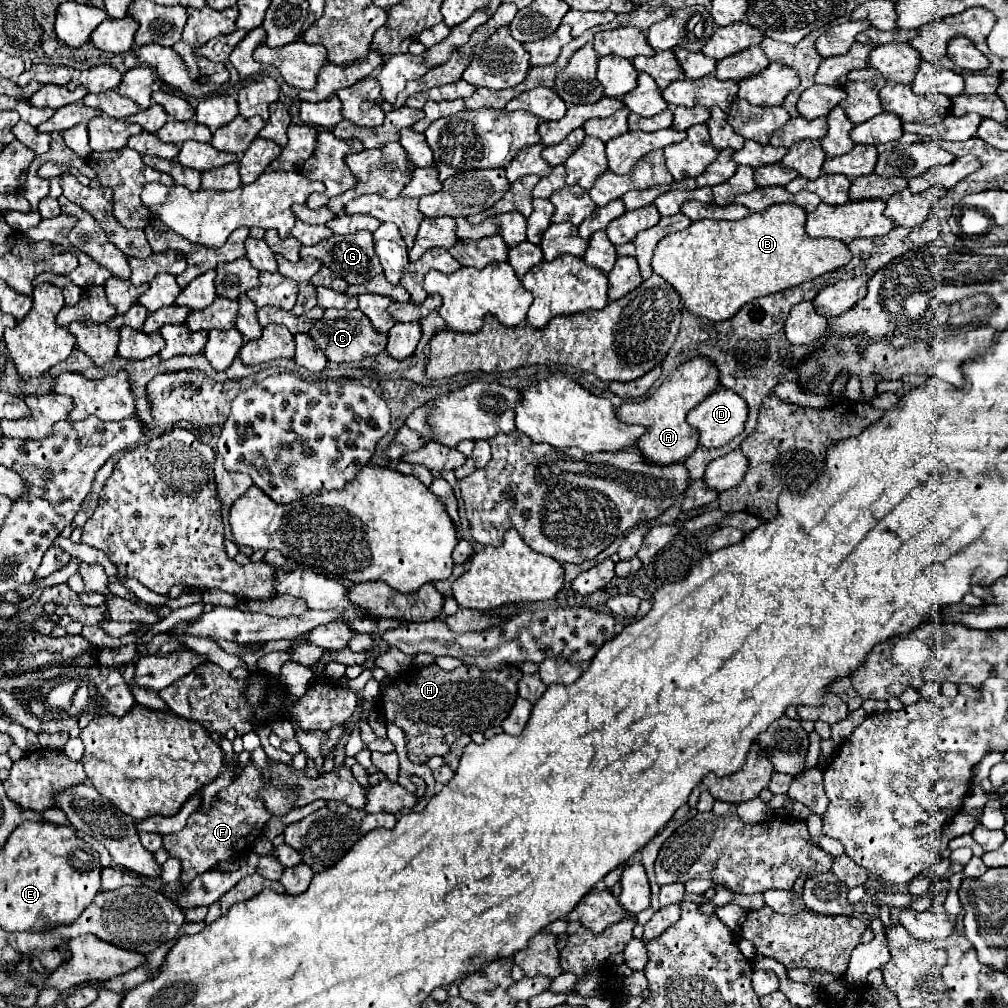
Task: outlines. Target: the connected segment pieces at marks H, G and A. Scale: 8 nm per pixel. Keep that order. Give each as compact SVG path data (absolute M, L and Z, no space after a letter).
M437 664L411 666L381 688L377 702L379 714L405 732L409 760L413 764L425 764L433 756L447 754L459 736L501 726L515 704L517 678L521 678L521 670L515 666L487 672L479 666L461 666L451 672L441 670Z
M361 230L355 234L345 234L345 236L329 236L327 240L321 240L319 244L313 246L301 246L301 258L305 256L315 256L321 264L331 268L337 276L345 278L349 284L365 284L377 274L383 272L375 250L373 250L373 234L369 230Z
M693 358L681 366L677 366L669 378L663 380L663 384L641 402L623 402L615 414L617 420L625 424L641 424L647 428L647 432L637 440L637 448L645 462L655 462L657 466L667 466L675 462L683 462L687 456L691 456L697 448L697 430L693 430L685 416L691 408L695 408L699 402L703 402L715 388L719 386L719 372L715 366L705 362L705 358Z

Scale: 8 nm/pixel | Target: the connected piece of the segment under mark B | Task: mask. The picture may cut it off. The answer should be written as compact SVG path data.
M785 202L785 204L773 204L773 206L769 206L769 208L763 210L763 212L753 212L753 214L749 214L749 216L741 218L741 220L735 220L735 222L697 220L697 222L691 222L689 228L685 228L685 230L681 230L681 232L675 232L675 234L669 234L669 236L663 238L663 240L657 244L657 248L655 248L651 266L653 266L653 272L657 272L657 274L659 274L661 278L665 278L675 290L679 290L679 296L681 296L681 300L683 300L683 304L685 304L685 308L687 308L689 312L693 312L693 314L697 314L697 316L703 316L703 318L709 318L709 320L713 320L713 322L729 320L729 318L733 318L733 316L739 312L741 306L745 306L747 302L755 300L757 296L767 296L767 294L773 294L773 292L781 292L781 290L785 290L785 288L791 288L791 286L795 286L795 284L801 284L801 282L805 282L805 280L813 280L813 278L817 278L817 276L821 276L821 274L825 274L825 272L831 272L831 270L835 270L835 268L845 266L845 264L851 260L851 252L849 252L849 248L847 248L841 240L829 240L829 238L813 240L813 238L809 238L809 236L805 234L805 218L807 218L807 214L805 214L805 210L801 210L801 206Z

